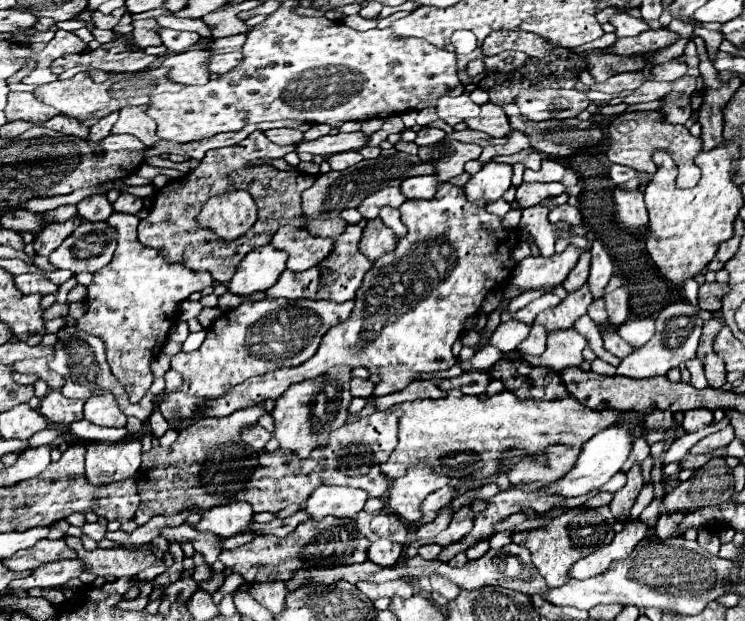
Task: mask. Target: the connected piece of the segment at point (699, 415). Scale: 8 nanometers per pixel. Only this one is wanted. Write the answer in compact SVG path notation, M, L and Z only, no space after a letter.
M691 409L691 411L685 413L685 419L683 419L681 427L685 431L697 431L701 427L711 425L711 421L713 421L713 413L711 411L707 411L707 409Z

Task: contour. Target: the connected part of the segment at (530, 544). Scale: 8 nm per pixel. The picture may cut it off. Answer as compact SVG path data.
M609 507L601 509L569 509L563 515L557 515L547 521L545 527L531 529L531 531L519 531L513 535L515 543L521 543L531 551L533 565L537 571L545 577L549 587L559 587L567 581L569 567L579 561L581 557L591 555L601 541L611 541L615 537L613 531L615 517L611 515Z

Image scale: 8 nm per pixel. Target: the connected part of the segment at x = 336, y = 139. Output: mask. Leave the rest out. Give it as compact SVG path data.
M355 131L355 133L335 133L335 135L325 135L319 137L315 141L307 141L297 145L297 153L311 153L311 155L333 155L333 153L341 153L341 151L349 151L349 149L361 149L365 147L369 141L367 135L363 135L363 131Z

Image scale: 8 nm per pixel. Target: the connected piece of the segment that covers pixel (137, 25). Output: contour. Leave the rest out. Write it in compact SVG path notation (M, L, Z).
M135 19L133 21L133 39L139 49L145 49L149 45L161 45L159 37L161 25L157 19Z

